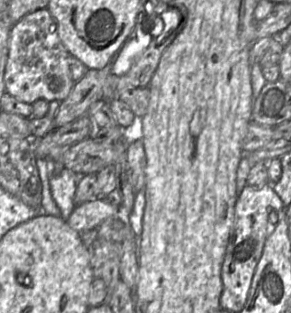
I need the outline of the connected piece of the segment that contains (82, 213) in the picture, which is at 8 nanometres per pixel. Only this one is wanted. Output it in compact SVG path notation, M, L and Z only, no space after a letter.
M99 197L76 206L66 220L69 226L78 233L98 226L107 218L115 217L118 206L112 198Z

